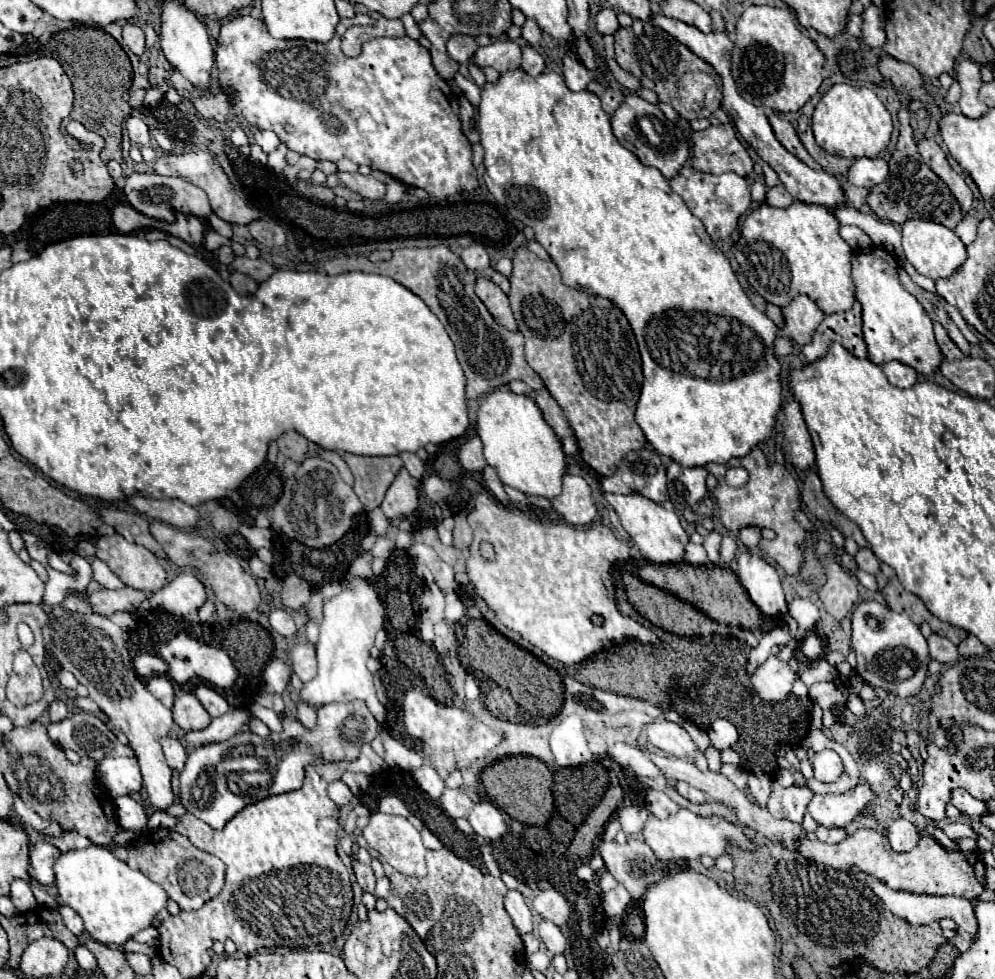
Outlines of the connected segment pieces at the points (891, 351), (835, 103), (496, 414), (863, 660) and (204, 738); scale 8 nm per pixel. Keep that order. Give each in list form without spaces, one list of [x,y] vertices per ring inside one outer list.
[[[884,248],[854,252],[852,280],[856,284],[856,300],[862,306],[862,332],[868,346],[868,358],[876,364],[898,360],[912,366],[918,374],[934,374],[944,358],[934,340],[932,320],[920,302],[902,288],[898,280],[898,260]]]
[[[834,84],[816,104],[812,116],[812,132],[818,146],[828,154],[844,158],[874,158],[890,142],[892,118],[874,90],[866,86],[854,88],[850,84]]]
[[[498,388],[482,398],[478,408],[478,436],[484,444],[484,458],[496,470],[500,482],[504,486],[516,488],[526,496],[540,496],[540,498],[554,498],[562,490],[562,476],[566,474],[566,454],[562,452],[560,440],[556,432],[544,422],[540,408],[528,396],[518,396],[506,388]]]
[[[860,602],[852,612],[852,648],[858,658],[856,674],[870,686],[884,688],[896,696],[916,696],[928,676],[928,644],[920,628],[908,618],[880,602]]]
[[[232,708],[224,716],[214,718],[208,728],[196,730],[196,732],[194,730],[186,732],[186,742],[190,746],[206,746],[212,742],[226,742],[228,738],[238,734],[244,728],[244,724],[248,724],[248,716],[242,710]]]

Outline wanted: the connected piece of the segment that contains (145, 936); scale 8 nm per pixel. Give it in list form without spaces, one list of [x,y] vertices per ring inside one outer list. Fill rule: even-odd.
[[[150,926],[150,928],[140,931],[134,935],[134,938],[136,938],[136,941],[138,942],[152,946],[152,948],[156,948],[156,946],[158,946],[158,942],[160,942],[160,934],[158,934],[158,929],[154,928],[154,926]]]

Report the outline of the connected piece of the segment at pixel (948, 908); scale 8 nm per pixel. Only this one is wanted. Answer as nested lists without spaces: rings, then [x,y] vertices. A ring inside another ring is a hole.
[[[856,872],[856,874],[850,874],[850,876],[856,876],[858,880],[866,882],[872,892],[884,902],[884,906],[898,918],[906,918],[910,924],[930,924],[930,922],[936,922],[936,920],[942,920],[942,918],[952,918],[956,922],[958,928],[966,930],[972,938],[976,938],[976,916],[974,916],[974,904],[972,900],[968,898],[956,898],[956,896],[930,896],[930,894],[912,894],[912,892],[898,892],[898,890],[890,890],[886,884],[870,878],[868,874],[862,874],[862,872]]]

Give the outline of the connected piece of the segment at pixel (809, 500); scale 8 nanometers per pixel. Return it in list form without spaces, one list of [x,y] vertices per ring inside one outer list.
[[[810,470],[808,476],[806,476],[806,480],[804,480],[802,500],[804,500],[806,508],[808,508],[818,520],[822,520],[822,522],[838,528],[846,538],[854,538],[860,548],[868,548],[868,542],[864,540],[860,528],[858,528],[854,522],[850,522],[844,514],[840,514],[840,512],[828,502],[828,498],[826,498],[824,492],[822,492],[822,482],[820,482],[820,478],[818,478],[818,474],[816,474],[814,470]]]

